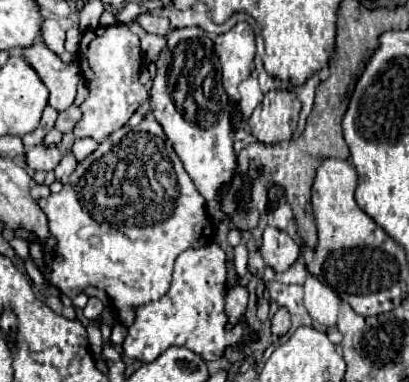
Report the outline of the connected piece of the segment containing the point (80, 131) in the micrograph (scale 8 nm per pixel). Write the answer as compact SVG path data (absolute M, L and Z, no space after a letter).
M110 25L86 31L78 49L78 65L90 95L80 105L82 119L74 125L72 133L76 139L92 137L102 143L112 131L126 125L130 115L148 99L146 87L138 81L142 67L140 39L126 25Z

